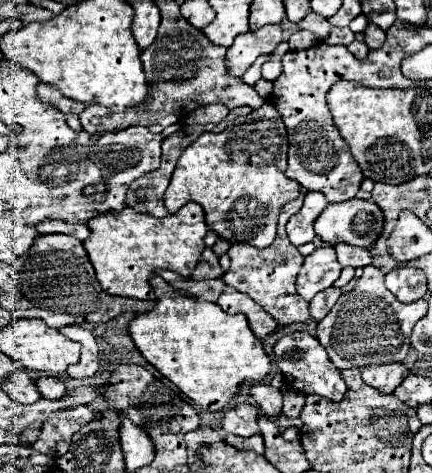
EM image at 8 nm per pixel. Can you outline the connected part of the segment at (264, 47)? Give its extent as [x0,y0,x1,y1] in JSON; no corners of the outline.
[225,26,281,76]

